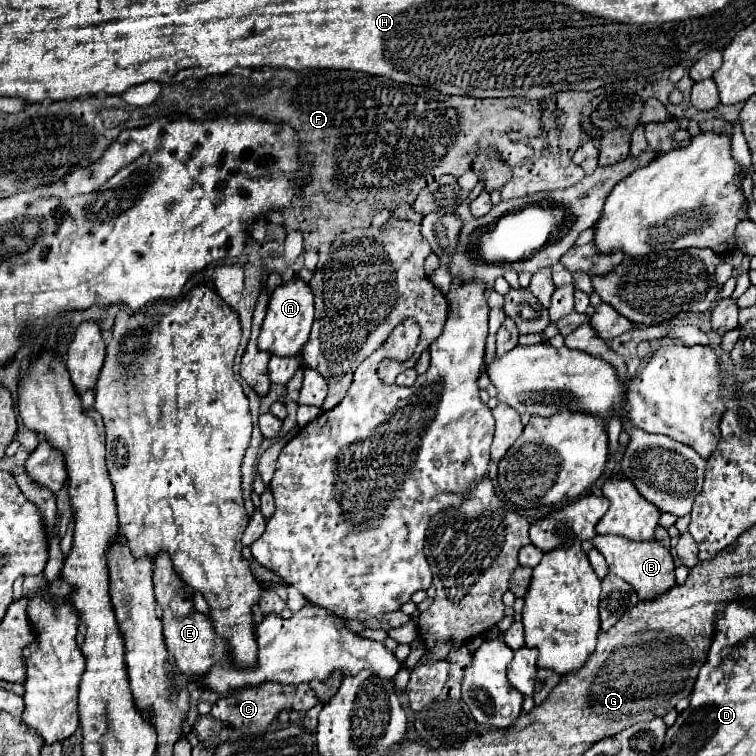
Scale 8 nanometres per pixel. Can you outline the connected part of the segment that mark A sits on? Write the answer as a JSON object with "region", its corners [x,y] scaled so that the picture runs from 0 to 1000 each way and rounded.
{"region":[[[389,368],[373,378],[368,378],[354,399],[352,418],[347,426],[341,460],[347,466],[357,466],[365,471],[394,471],[399,458],[407,452],[410,434],[415,426],[415,392],[405,373],[397,368]]]}

